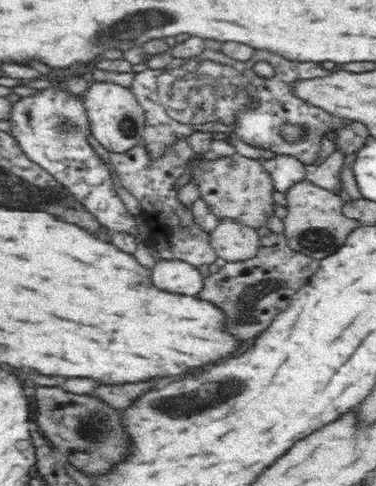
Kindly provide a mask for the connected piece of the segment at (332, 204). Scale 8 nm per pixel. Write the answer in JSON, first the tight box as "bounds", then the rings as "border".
{"bounds":[283,179,358,248],"border":[[[308,179],[293,184],[285,193],[286,197],[286,216],[283,218],[285,236],[288,236],[288,230],[292,238],[302,236],[306,230],[326,230],[334,236],[334,244],[340,248],[346,240],[346,236],[358,226],[356,220],[350,220],[346,216],[342,216],[342,200],[334,194],[328,194],[328,190],[324,190],[316,186]]]}

